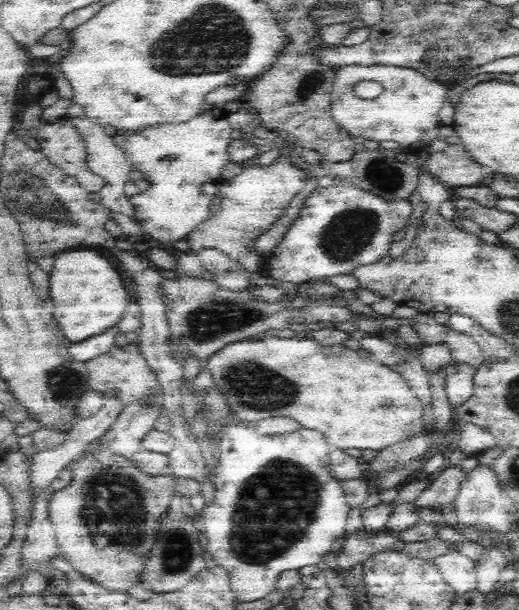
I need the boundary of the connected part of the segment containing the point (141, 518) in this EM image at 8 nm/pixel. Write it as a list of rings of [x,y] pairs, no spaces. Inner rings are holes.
[[[91,443],[84,448],[84,451],[71,462],[71,482],[50,495],[48,518],[55,529],[59,556],[71,568],[106,590],[127,594],[130,588],[141,583],[144,559],[148,558],[152,543],[156,541],[160,519],[175,501],[173,496],[176,480],[174,476],[164,474],[148,475],[138,470],[138,466],[130,458],[112,454],[108,448],[98,450],[94,445],[95,443]]]

